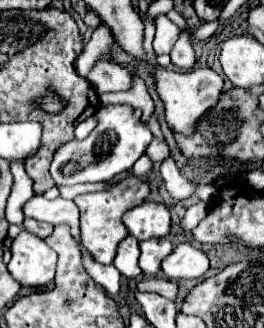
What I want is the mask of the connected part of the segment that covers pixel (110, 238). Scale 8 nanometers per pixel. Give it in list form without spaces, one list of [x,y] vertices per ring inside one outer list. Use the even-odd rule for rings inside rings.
[[[131,176],[115,186],[111,186],[109,190],[105,192],[93,192],[93,194],[81,194],[77,196],[73,202],[77,204],[77,208],[81,210],[81,240],[83,240],[83,246],[93,254],[93,258],[97,258],[99,262],[105,262],[105,264],[111,264],[115,254],[117,254],[117,246],[119,242],[129,234],[125,224],[121,222],[121,216],[143,204],[149,196],[149,182],[147,180],[141,180],[137,176]]]

